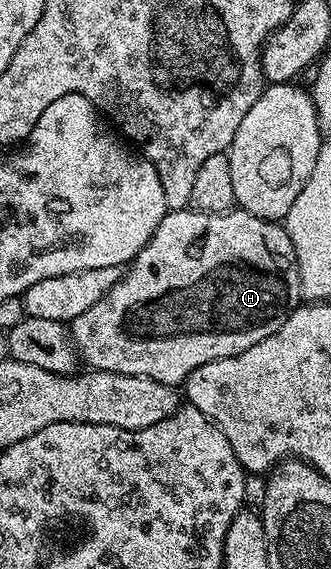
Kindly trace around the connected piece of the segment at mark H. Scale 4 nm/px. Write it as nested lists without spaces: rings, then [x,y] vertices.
[[[192,209],[169,211],[163,217],[163,221],[159,221],[159,225],[147,241],[147,245],[143,245],[141,252],[135,256],[132,263],[128,264],[121,280],[107,294],[99,297],[99,301],[95,301],[95,305],[91,305],[91,309],[87,309],[87,313],[79,313],[79,317],[73,319],[71,338],[80,362],[82,364],[89,363],[85,365],[94,371],[110,371],[116,375],[147,377],[151,381],[159,381],[163,385],[176,388],[178,385],[184,384],[185,378],[195,369],[199,369],[199,365],[207,365],[211,361],[223,357],[235,357],[239,353],[251,349],[251,345],[263,341],[263,337],[271,337],[271,333],[275,333],[275,329],[279,329],[279,325],[283,325],[283,321],[287,321],[289,313],[299,306],[302,299],[295,245],[280,222],[255,217],[240,209],[223,213],[203,213]]]

